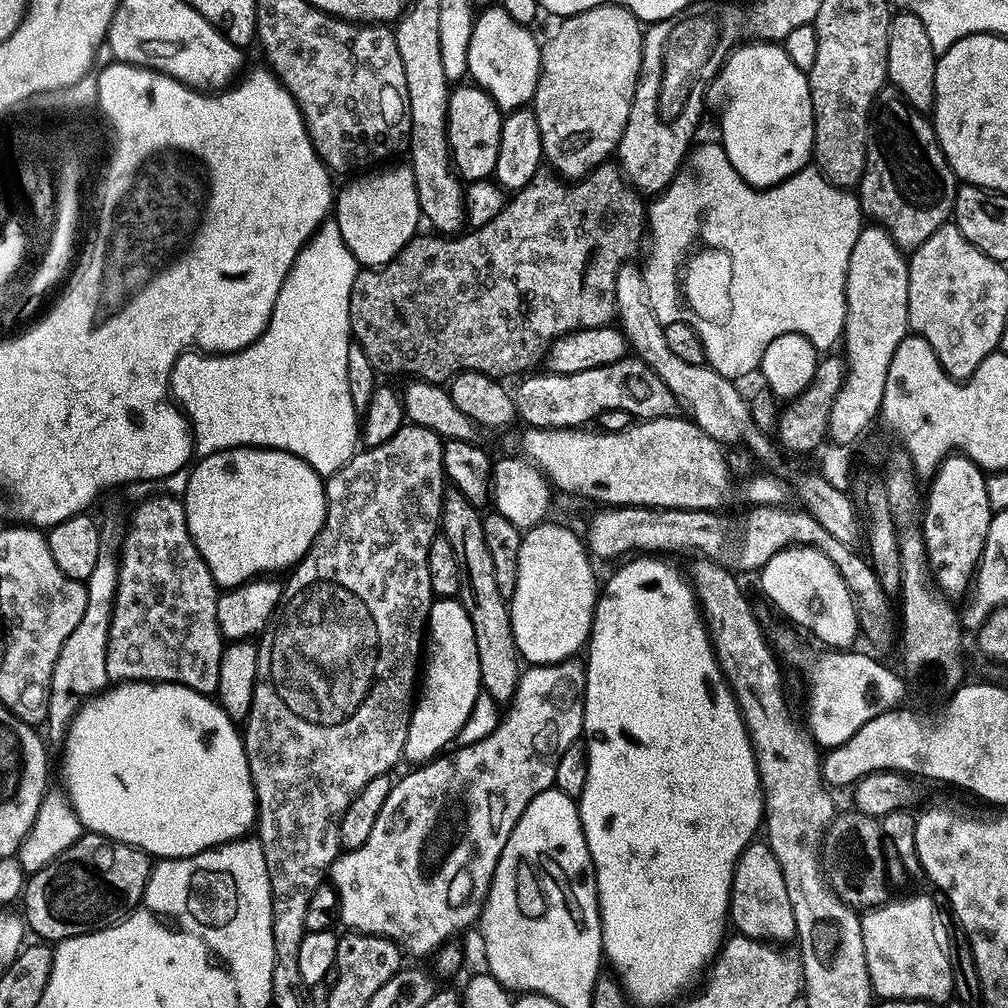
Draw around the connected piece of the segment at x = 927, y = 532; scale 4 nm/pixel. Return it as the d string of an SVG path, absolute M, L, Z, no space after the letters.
M953 454L936 469L931 480L928 505L922 508L922 535L928 549L928 567L935 587L945 597L955 598L967 588L969 591L984 554L988 531L992 528L994 509L988 493L989 477L973 460Z

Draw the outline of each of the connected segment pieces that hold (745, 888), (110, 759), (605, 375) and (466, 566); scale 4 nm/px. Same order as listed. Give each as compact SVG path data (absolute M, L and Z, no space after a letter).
M767 843L749 844L736 863L736 876L732 879L730 920L739 935L748 936L752 940L780 942L776 940L797 939L796 919L786 890L786 878L782 874L782 866L778 866L778 858L774 858Z
M121 683L89 699L81 707L68 729L66 742L68 745L64 748L64 784L68 787L67 799L73 811L76 812L76 817L84 823L89 833L105 836L107 840L117 840L120 844L129 844L131 848L138 848L153 858L189 860L190 857L197 856L199 852L231 844L233 840L245 839L251 833L248 831L251 828L253 831L257 827L256 787L252 781L248 751L244 749L241 729L213 697L204 696L193 688L183 688L180 684Z
M625 358L619 360L617 364L608 364L604 368L586 370L582 374L573 376L547 375L529 375L524 378L529 378L529 380L521 379L520 389L514 392L517 415L521 421L525 420L530 426L529 429L532 430L583 429L591 425L588 424L591 420L599 421L607 412L614 411L626 411L632 418L648 421L660 417L671 417L677 411L675 408L678 408L676 395L668 389L666 382L662 382L662 378L658 378L655 370L639 358Z
M452 490L445 495L444 511L442 513L442 535L454 546L454 554L460 567L459 601L470 614L470 622L474 622L474 634L478 642L478 658L480 659L480 683L483 691L491 696L501 706L511 705L516 697L516 687L520 684L522 675L522 657L516 650L516 639L512 633L512 614L506 598L498 590L498 578L494 578L494 558L490 558L489 547L484 537L484 521L477 505L465 498L458 490Z

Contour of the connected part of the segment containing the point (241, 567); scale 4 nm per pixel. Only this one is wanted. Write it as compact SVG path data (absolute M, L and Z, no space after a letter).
M235 448L229 452L215 452L212 456L203 457L199 462L201 464L196 469L195 467L191 469L193 472L188 480L188 500L183 501L184 513L188 515L188 529L196 549L208 563L212 577L221 589L243 588L257 578L271 577L273 575L271 572L286 571L287 573L302 563L308 551L315 546L316 540L320 537L320 531L324 529L324 523L328 520L328 489L325 481L305 460L300 460L288 452L275 452L273 448Z

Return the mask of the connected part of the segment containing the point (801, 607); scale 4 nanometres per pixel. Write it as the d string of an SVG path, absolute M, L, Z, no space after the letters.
M790 547L774 554L759 573L760 588L768 600L788 620L817 636L828 650L848 650L853 647L856 635L862 629L855 598L843 580L843 574L835 568L825 554L814 547Z

